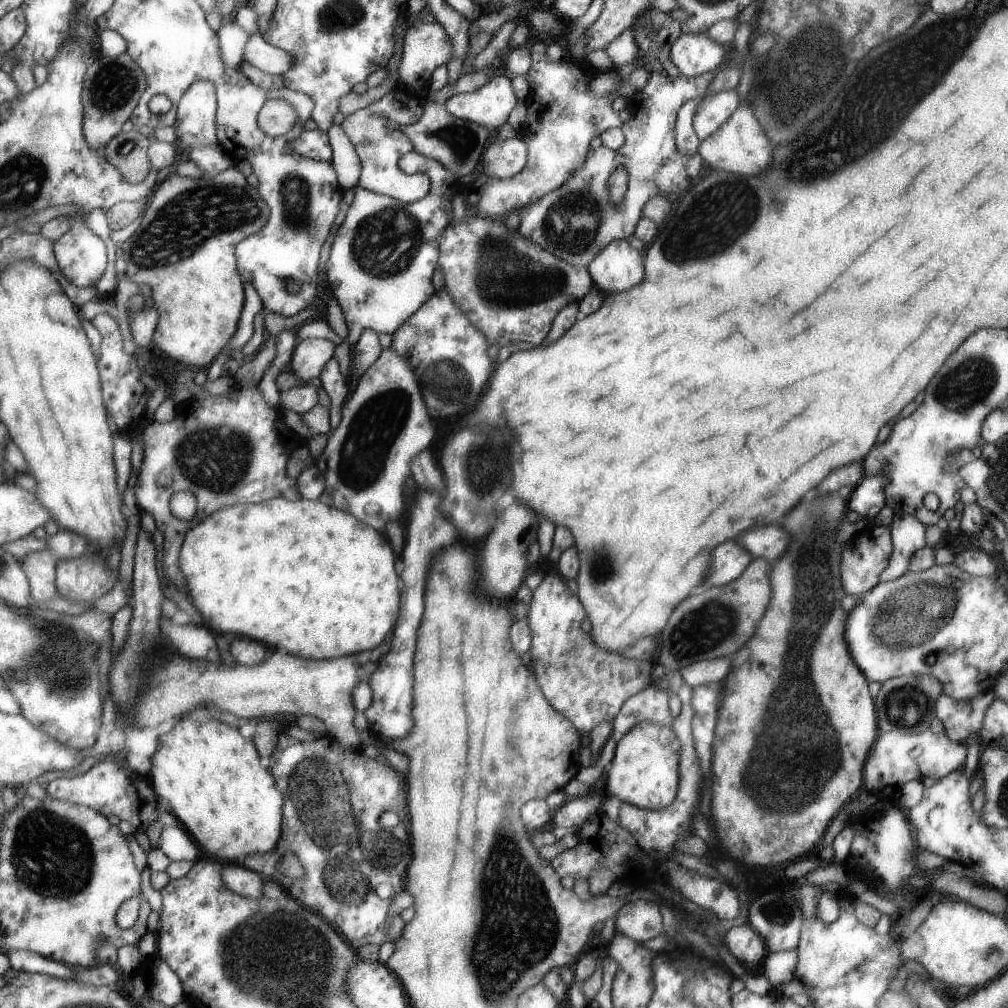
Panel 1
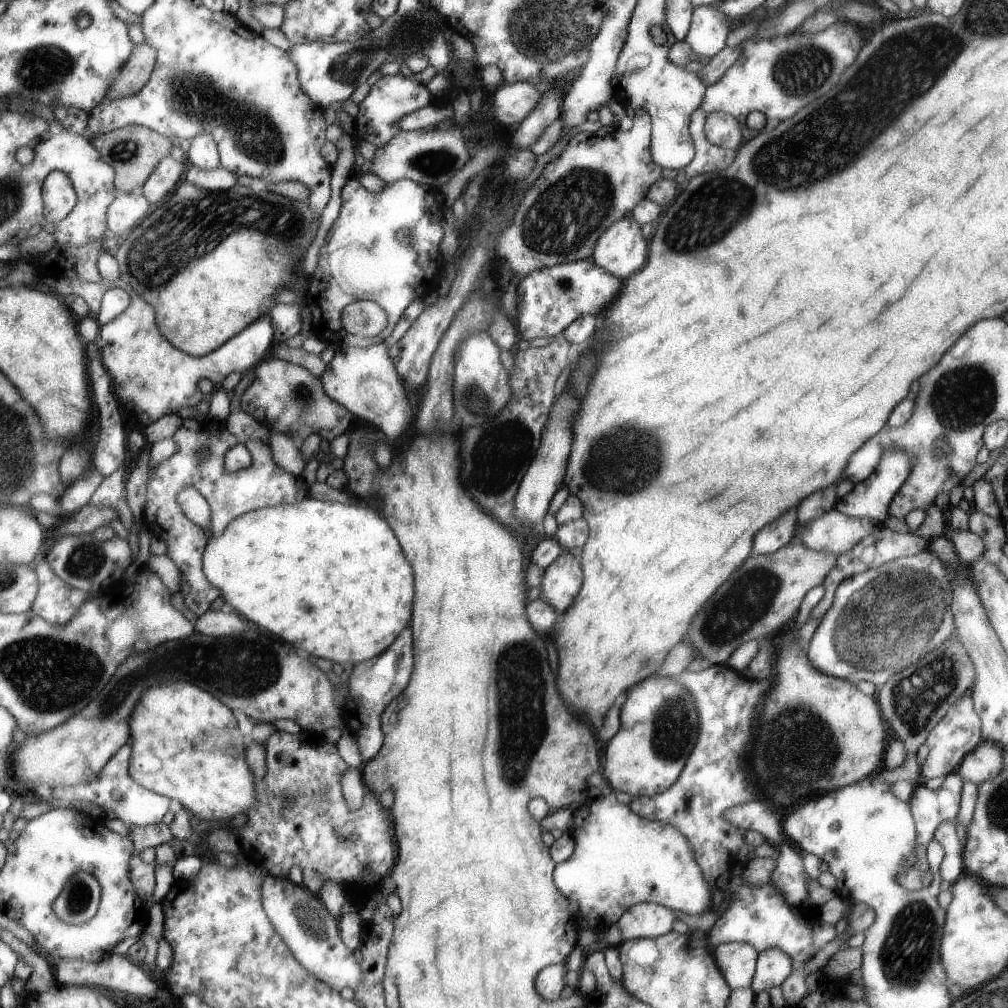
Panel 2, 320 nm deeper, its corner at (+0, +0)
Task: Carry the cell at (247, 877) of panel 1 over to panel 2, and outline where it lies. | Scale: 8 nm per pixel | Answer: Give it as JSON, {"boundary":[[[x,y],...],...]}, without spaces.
{"boundary":[[[267,875],[262,887],[264,908],[289,949],[301,964],[316,974],[323,982],[336,991],[351,988],[354,991],[364,981],[362,963],[359,964],[345,946],[341,938],[339,920],[321,902],[319,895],[311,892],[301,884],[295,884],[287,877]]]}

